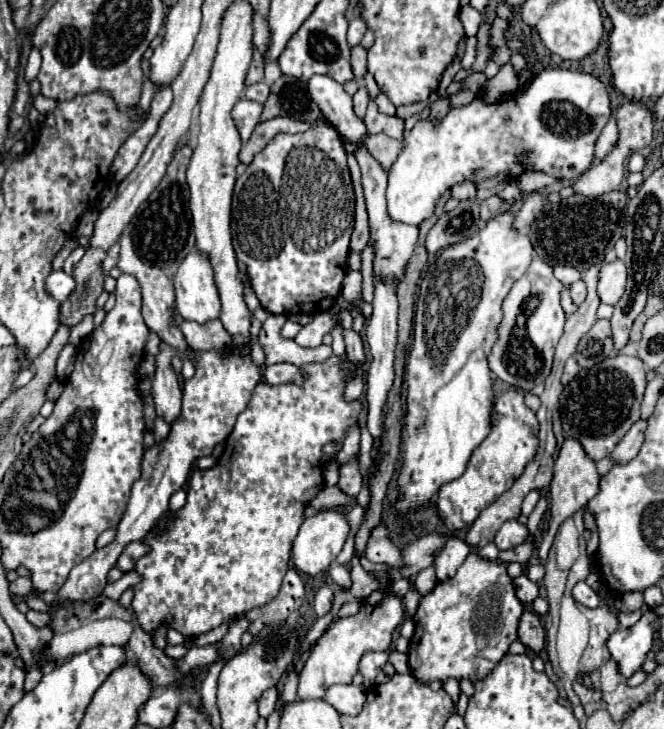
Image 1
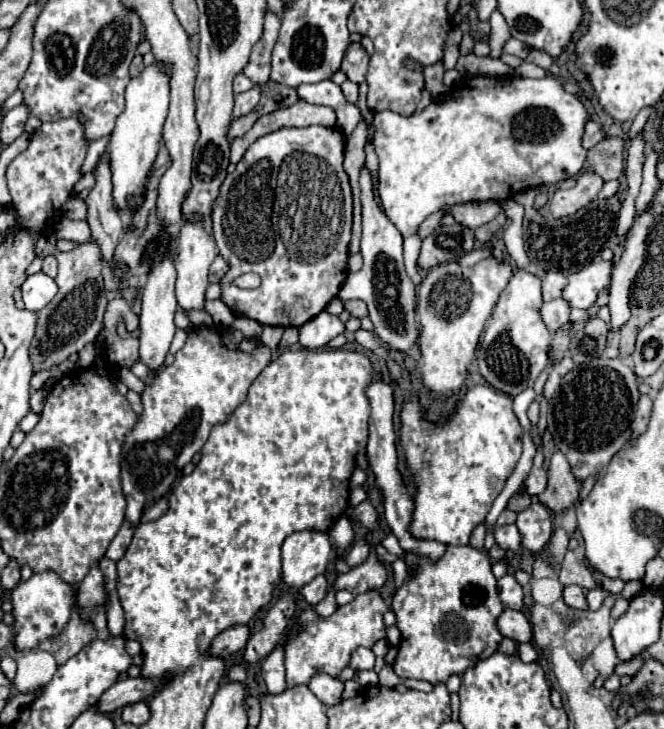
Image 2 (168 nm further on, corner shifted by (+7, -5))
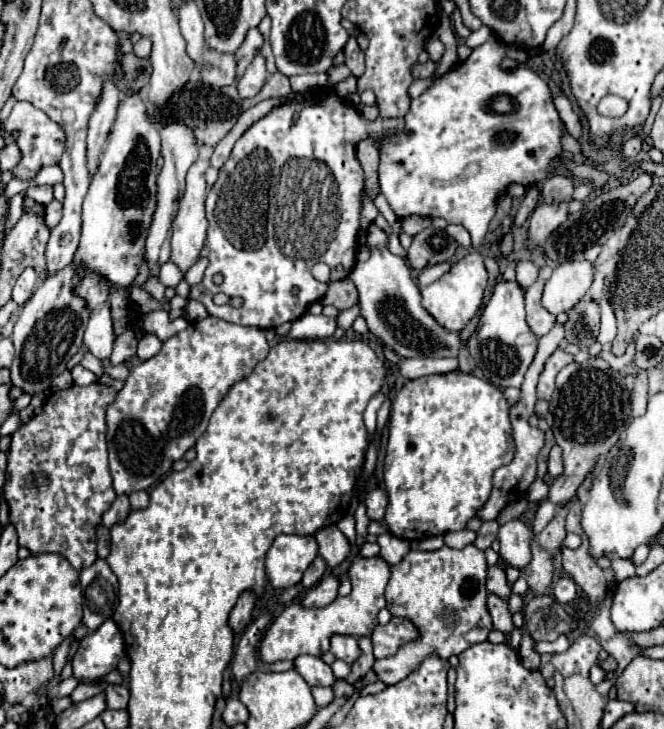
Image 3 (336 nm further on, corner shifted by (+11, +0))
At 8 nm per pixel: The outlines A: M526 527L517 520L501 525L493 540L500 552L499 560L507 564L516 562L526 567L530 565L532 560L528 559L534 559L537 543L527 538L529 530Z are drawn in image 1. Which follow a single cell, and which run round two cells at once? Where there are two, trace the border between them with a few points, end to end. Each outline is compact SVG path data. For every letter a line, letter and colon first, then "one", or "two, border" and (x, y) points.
A: two, border (526, 537), (514, 547), (500, 552)

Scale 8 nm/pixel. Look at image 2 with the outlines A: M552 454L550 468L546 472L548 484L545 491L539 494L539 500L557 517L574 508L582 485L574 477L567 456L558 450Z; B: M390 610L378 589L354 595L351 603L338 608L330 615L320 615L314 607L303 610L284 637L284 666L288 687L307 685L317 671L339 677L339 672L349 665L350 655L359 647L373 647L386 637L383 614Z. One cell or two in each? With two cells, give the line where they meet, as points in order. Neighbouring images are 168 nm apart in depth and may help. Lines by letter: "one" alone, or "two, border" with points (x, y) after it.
A: one
B: one

